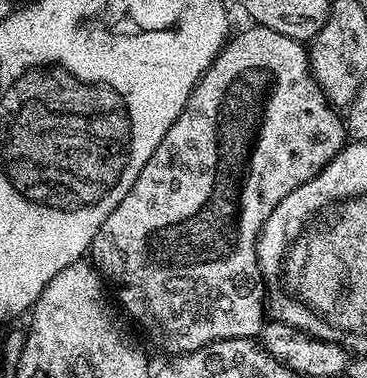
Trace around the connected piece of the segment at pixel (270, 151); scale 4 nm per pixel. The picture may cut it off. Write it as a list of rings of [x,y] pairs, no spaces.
[[[250,26],[244,32],[239,32],[230,37],[227,44],[224,45],[222,52],[215,57],[214,63],[210,68],[203,73],[198,84],[195,85],[195,91],[191,93],[191,99],[187,101],[186,107],[183,108],[183,113],[180,114],[178,120],[175,120],[171,129],[165,134],[165,138],[157,146],[157,150],[153,154],[153,158],[149,158],[149,162],[145,162],[145,170],[141,170],[141,174],[137,178],[137,182],[133,182],[133,190],[129,190],[129,194],[125,194],[125,198],[121,198],[121,202],[117,206],[117,210],[113,210],[113,214],[109,214],[109,218],[105,218],[105,222],[101,222],[101,226],[97,230],[97,234],[91,240],[89,249],[90,263],[94,264],[95,269],[99,271],[100,276],[104,281],[115,283],[115,292],[113,288],[113,296],[123,303],[123,308],[140,324],[141,327],[147,331],[147,340],[159,352],[171,352],[172,357],[183,356],[187,352],[192,352],[198,348],[209,346],[215,340],[246,340],[248,338],[255,338],[262,333],[265,327],[265,319],[263,320],[263,304],[264,304],[264,289],[261,287],[261,273],[259,271],[259,261],[257,259],[257,245],[259,243],[259,235],[265,226],[265,222],[269,218],[269,214],[273,214],[273,210],[281,202],[281,198],[285,198],[293,190],[300,188],[305,182],[309,182],[316,176],[322,168],[333,159],[338,152],[348,143],[349,133],[347,125],[342,115],[338,116],[336,109],[329,103],[325,93],[323,93],[322,86],[315,81],[315,75],[311,72],[311,57],[308,49],[302,43],[294,40],[291,37],[286,37],[285,34],[277,33],[275,30],[267,29],[260,26]]]

